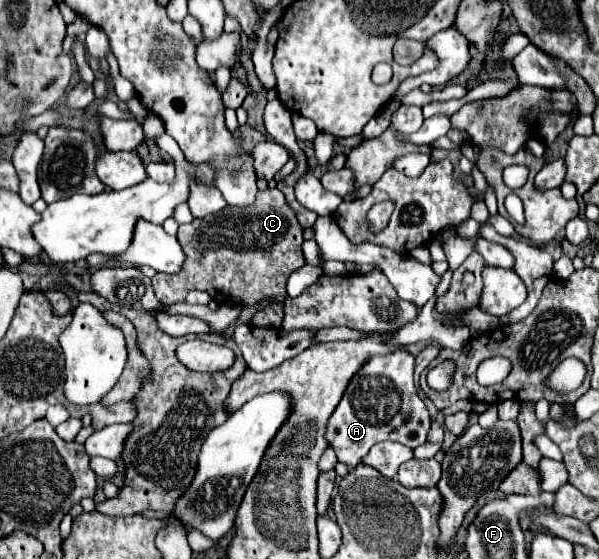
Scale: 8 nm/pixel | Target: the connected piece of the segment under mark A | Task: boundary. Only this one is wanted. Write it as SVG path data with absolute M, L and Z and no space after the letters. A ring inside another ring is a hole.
M404 348L388 354L372 354L360 366L328 422L326 440L330 446L334 446L340 462L354 468L374 444L384 440L400 442L408 448L416 448L426 442L430 416L424 402L418 398L412 374L414 356Z

